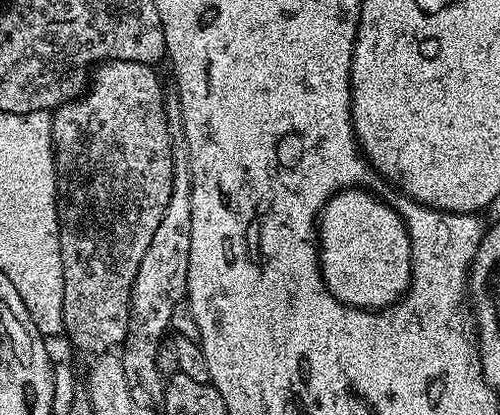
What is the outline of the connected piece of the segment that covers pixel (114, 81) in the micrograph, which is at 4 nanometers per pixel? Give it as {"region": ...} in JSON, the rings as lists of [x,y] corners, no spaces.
{"region":[[[109,60],[93,72],[94,80],[88,83],[88,90],[77,99],[63,103],[53,112],[52,145],[54,146],[54,169],[58,173],[58,190],[61,202],[58,204],[58,232],[60,233],[60,257],[64,265],[64,313],[62,326],[65,338],[70,338],[82,351],[106,353],[117,348],[126,339],[128,333],[128,317],[130,316],[130,290],[136,281],[136,273],[140,261],[144,261],[144,253],[148,253],[148,245],[152,245],[152,233],[160,226],[160,217],[164,217],[164,209],[168,206],[168,197],[172,197],[172,177],[174,176],[174,144],[170,126],[166,123],[166,109],[163,103],[162,83],[158,80],[155,68],[149,63],[136,61]]]}

